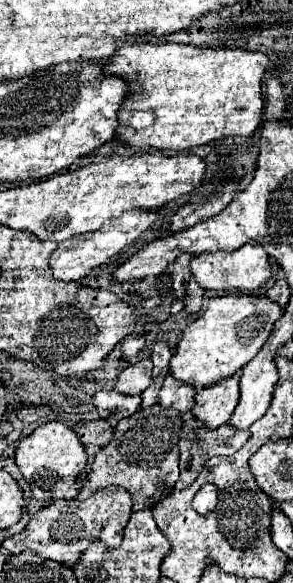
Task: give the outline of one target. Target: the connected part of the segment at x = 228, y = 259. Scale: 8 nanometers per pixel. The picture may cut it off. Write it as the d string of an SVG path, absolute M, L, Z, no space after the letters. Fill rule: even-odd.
M245 243L237 251L217 251L217 253L201 253L201 255L195 255L191 259L189 267L191 267L191 273L193 273L195 281L203 289L213 289L213 291L255 293L271 277L269 257L267 257L267 253L263 251L263 247L259 243Z

